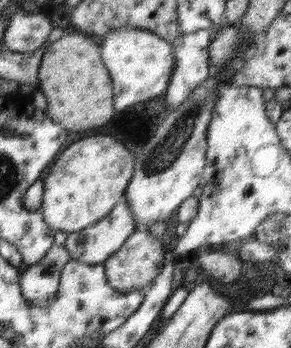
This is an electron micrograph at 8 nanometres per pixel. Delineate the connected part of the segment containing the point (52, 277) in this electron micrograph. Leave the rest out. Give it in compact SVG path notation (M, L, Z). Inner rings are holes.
M53 243L38 263L23 266L19 284L24 299L37 307L50 305L56 299L63 267L70 260L68 250Z

